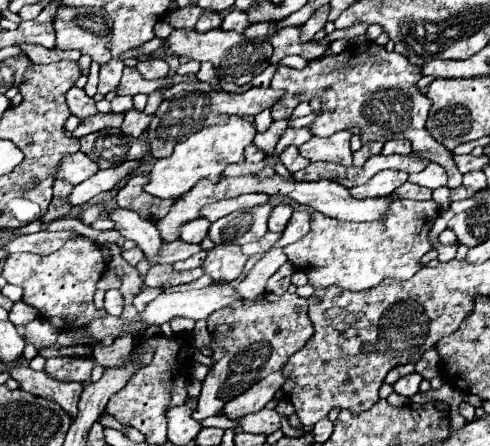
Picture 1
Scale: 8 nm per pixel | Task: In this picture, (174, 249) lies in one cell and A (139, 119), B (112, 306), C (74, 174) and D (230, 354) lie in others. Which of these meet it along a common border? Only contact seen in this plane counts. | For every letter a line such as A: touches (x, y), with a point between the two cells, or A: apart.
A: apart
B: apart
C: apart
D: apart

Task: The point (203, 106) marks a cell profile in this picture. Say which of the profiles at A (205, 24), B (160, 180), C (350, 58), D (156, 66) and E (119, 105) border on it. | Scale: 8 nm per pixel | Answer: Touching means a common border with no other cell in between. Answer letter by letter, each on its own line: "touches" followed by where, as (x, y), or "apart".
A: apart
B: touches (198, 131)
C: touches (280, 98)
D: apart
E: apart

